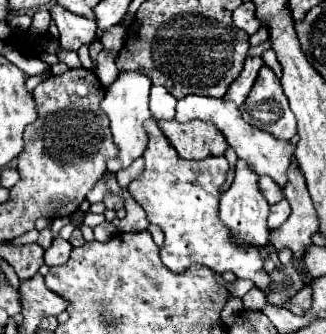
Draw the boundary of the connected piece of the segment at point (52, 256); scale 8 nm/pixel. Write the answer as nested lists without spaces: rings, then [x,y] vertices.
[[[53,242],[51,248],[45,250],[45,264],[47,266],[57,266],[57,264],[65,264],[69,254],[71,254],[71,244],[69,242]]]

